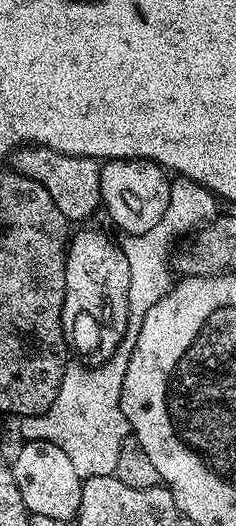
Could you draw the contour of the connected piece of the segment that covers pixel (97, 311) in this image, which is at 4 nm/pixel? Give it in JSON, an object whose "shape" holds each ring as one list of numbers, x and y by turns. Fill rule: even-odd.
{"shape":[[88,228,71,237,66,258,66,290,62,306,64,334,71,351,88,362,111,358,122,342,128,320,130,266,128,254,104,232]]}

